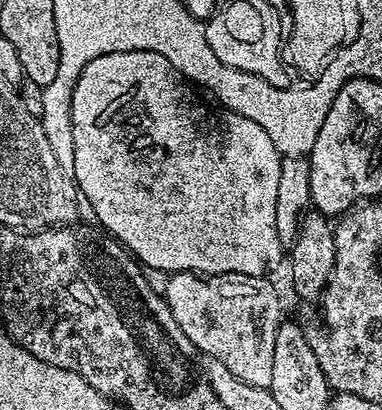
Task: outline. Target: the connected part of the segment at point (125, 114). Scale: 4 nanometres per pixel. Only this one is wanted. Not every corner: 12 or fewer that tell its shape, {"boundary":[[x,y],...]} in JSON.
{"boundary":[[153,51],[72,90],[95,222],[145,268],[267,276],[282,156]]}

